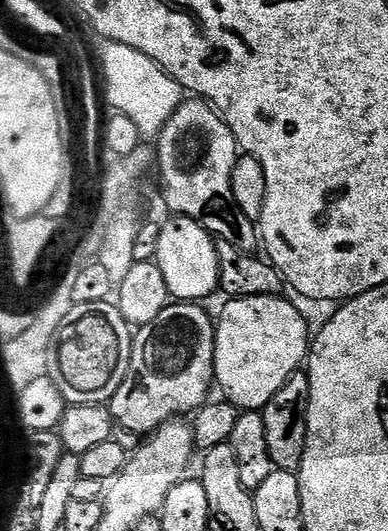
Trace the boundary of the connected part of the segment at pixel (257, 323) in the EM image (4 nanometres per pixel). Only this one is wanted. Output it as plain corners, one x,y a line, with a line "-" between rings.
247,295
233,297
215,319
216,386
226,400
241,411
268,408
271,397
296,371
302,370
311,346
309,323
301,311
281,295

